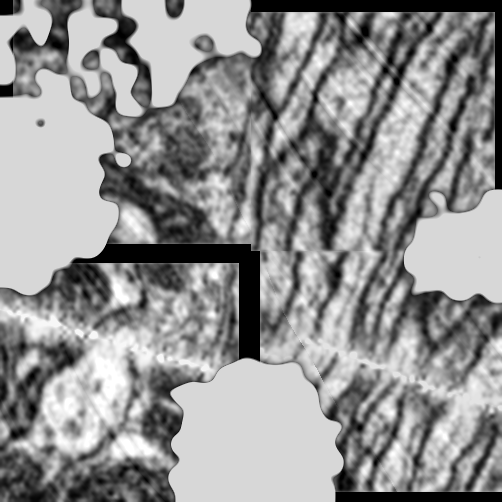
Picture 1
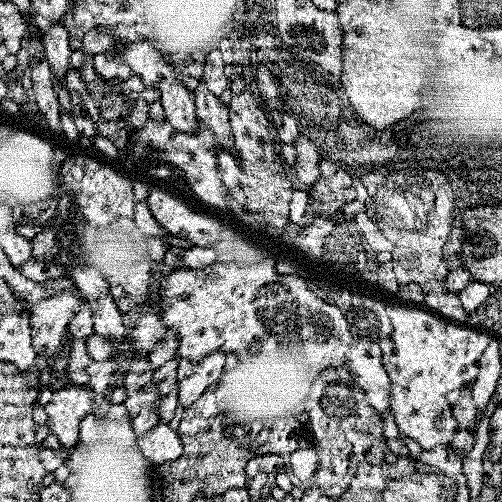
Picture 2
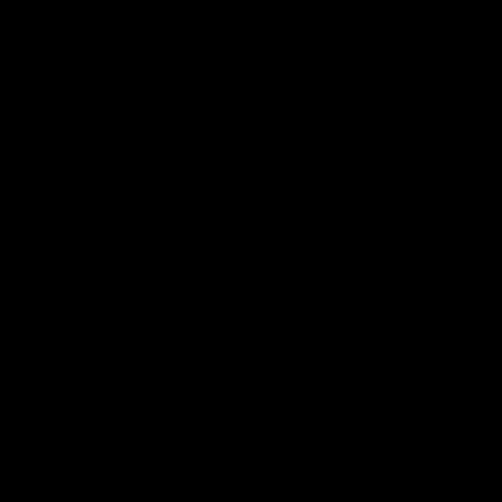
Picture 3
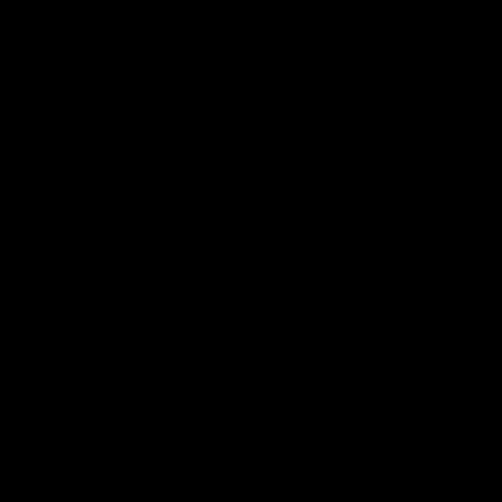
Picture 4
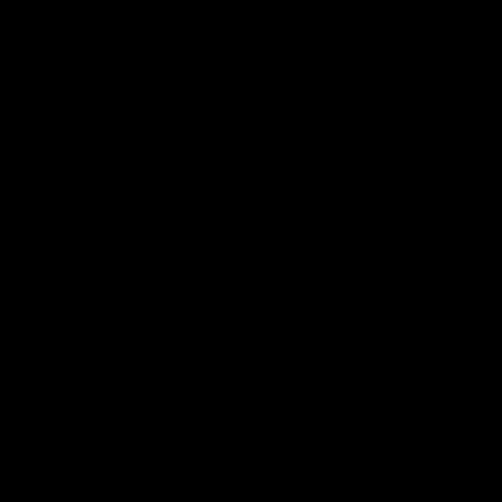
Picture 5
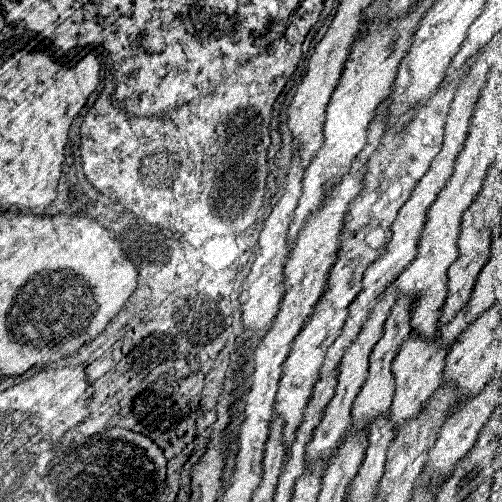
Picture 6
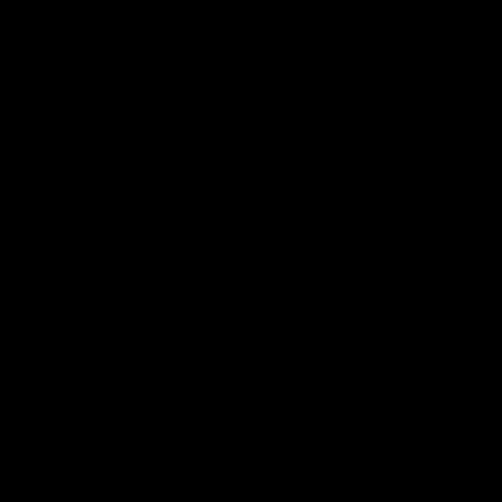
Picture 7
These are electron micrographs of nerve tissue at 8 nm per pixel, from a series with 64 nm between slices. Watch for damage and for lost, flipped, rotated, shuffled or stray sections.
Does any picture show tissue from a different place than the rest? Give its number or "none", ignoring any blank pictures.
2

